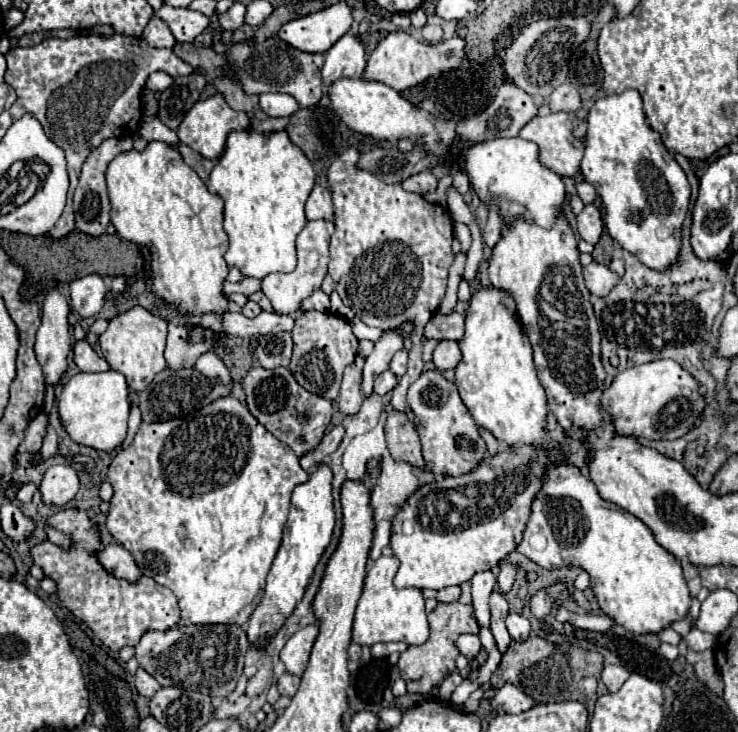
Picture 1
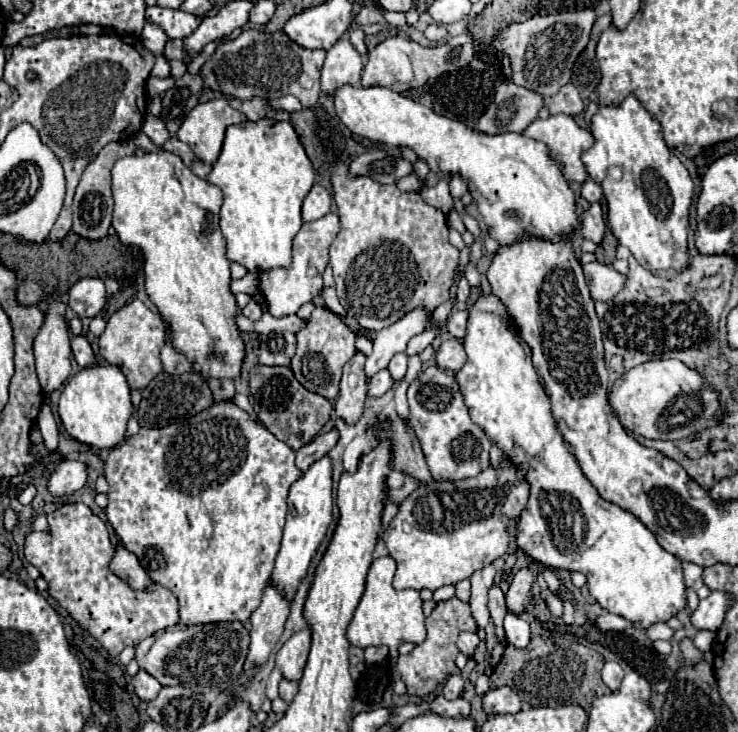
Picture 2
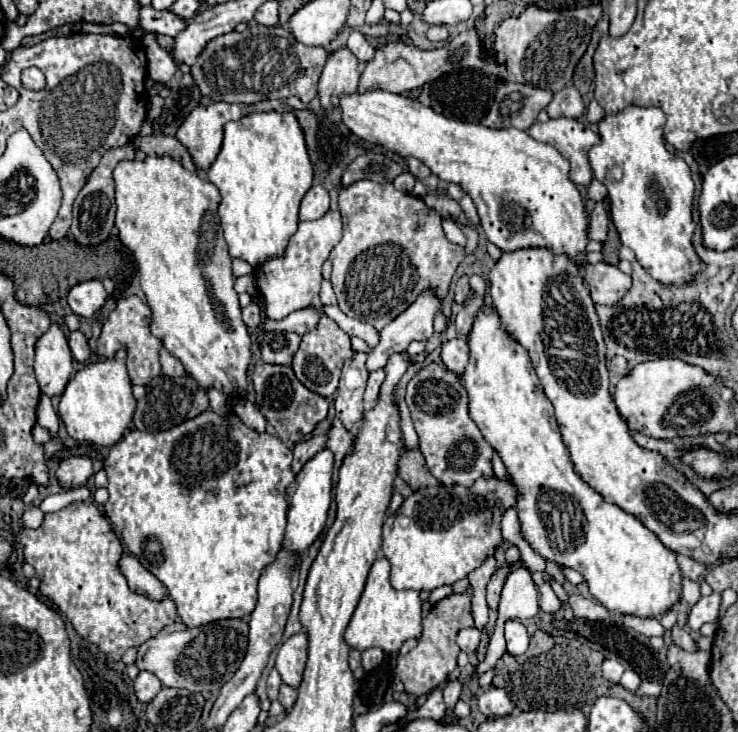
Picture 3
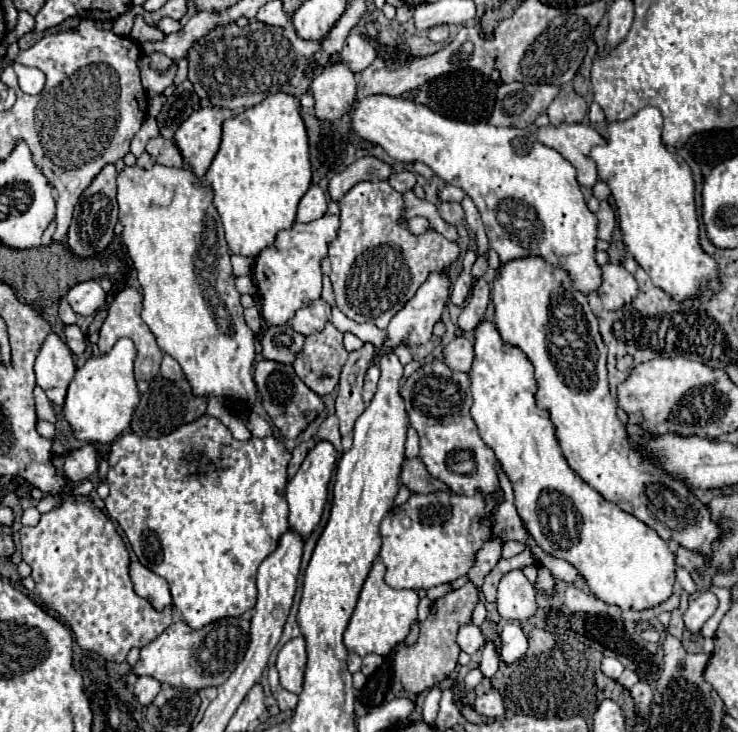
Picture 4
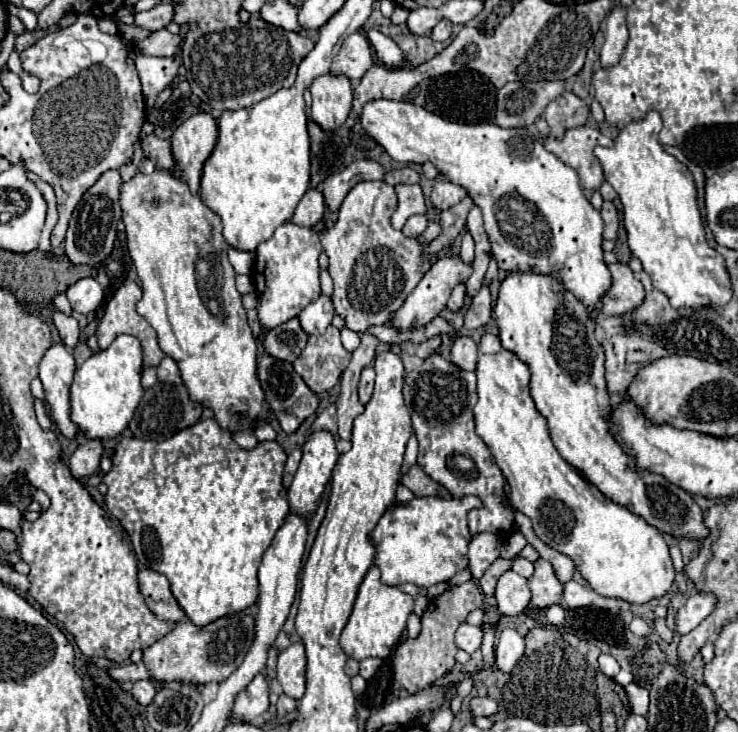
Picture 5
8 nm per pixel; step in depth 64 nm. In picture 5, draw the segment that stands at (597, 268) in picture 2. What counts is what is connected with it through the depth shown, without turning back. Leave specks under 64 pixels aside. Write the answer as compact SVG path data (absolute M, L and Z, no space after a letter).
M610 264L608 266L614 278L610 292L604 298L604 314L606 316L622 316L626 312L636 310L644 302L644 286L634 278L628 264Z

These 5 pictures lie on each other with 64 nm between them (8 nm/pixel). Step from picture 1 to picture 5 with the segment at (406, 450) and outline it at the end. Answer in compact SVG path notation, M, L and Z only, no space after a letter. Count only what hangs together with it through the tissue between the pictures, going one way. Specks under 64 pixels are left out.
M414 464L404 476L402 484L414 492L414 496L440 496L440 498L452 498L446 488L436 484L418 464Z

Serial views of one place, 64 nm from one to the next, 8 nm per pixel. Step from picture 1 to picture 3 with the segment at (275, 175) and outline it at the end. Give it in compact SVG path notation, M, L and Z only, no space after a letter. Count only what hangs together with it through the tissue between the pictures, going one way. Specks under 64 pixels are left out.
M294 110L250 112L236 122L226 122L222 150L208 170L208 180L220 190L218 216L224 228L230 256L242 258L258 268L266 258L282 254L290 234L294 234L298 226L298 202L312 186L312 164L306 152L304 132L298 124L298 118L294 116Z

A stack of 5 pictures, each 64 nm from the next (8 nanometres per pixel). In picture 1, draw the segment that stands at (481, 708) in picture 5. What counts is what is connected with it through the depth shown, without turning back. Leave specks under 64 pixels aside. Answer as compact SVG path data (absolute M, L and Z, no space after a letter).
M504 684L500 690L496 690L490 698L490 706L494 712L500 714L520 714L524 710L530 710L534 706L534 700L520 692L512 684Z

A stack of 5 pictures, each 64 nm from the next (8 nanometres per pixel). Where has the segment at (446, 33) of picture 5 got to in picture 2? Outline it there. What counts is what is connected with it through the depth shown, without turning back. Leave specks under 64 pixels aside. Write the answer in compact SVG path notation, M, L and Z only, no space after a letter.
M430 24L424 34L426 34L426 38L432 40L432 42L442 42L442 40L446 40L446 36L448 36L444 24Z

